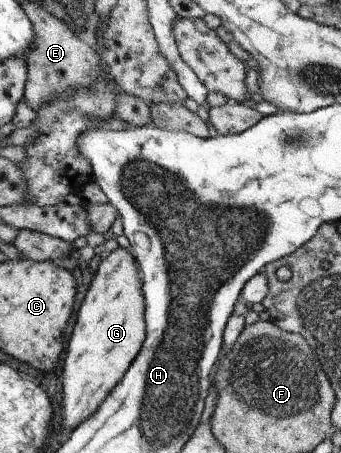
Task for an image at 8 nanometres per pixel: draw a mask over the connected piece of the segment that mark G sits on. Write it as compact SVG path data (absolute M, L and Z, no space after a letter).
M128 248L112 250L99 263L86 296L78 309L76 324L62 365L62 427L76 429L86 421L108 393L120 383L146 339L142 279L136 259Z

